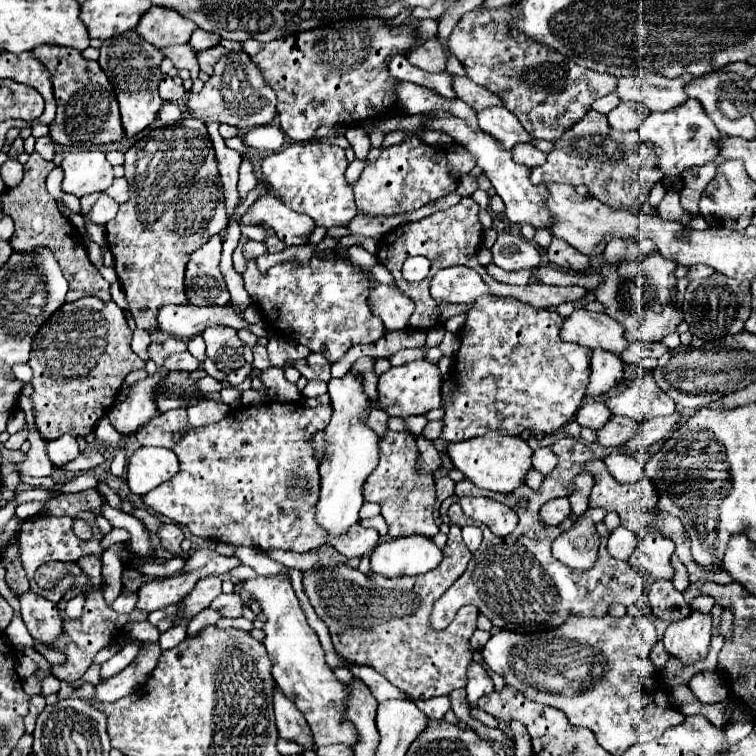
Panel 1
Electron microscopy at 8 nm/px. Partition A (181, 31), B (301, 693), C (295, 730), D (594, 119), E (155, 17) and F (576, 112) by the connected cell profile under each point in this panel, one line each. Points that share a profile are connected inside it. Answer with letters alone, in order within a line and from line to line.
A E
B
C
D
F

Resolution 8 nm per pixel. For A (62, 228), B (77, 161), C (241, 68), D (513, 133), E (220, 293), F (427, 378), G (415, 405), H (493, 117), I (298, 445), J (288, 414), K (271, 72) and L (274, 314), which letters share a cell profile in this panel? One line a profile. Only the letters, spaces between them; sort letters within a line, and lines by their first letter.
A
B
C
D H
E
F G
I J
K
L

